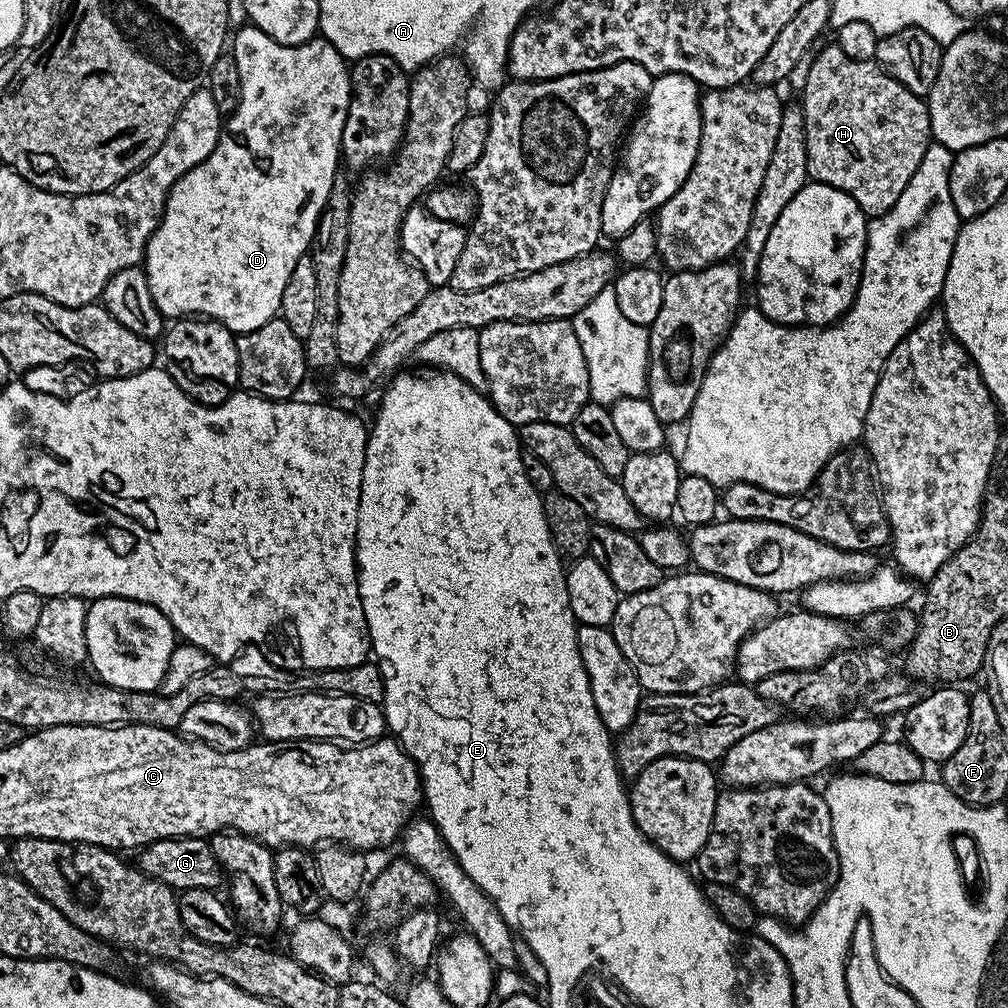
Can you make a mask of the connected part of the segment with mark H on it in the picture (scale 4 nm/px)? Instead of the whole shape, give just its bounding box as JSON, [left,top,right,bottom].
[802,42,933,218]

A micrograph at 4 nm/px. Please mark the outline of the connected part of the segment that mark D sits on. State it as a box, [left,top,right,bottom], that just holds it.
[142,26,352,334]

